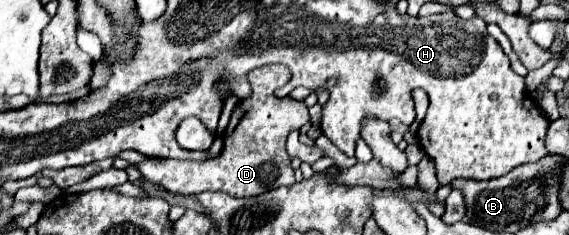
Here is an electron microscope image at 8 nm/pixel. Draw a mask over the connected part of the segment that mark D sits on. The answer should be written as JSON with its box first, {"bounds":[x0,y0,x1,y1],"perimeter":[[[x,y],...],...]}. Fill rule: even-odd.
{"bounds":[139,64,309,198],"perimeter":[[[283,64],[263,66],[263,68],[255,68],[253,72],[249,72],[249,84],[253,88],[253,94],[247,100],[239,102],[237,108],[233,110],[233,116],[231,116],[229,126],[225,130],[223,150],[221,150],[221,154],[217,158],[203,160],[203,162],[171,160],[171,158],[147,158],[145,162],[139,164],[139,170],[151,182],[157,182],[165,190],[177,192],[177,194],[201,194],[205,190],[213,190],[213,192],[221,190],[221,192],[227,192],[229,196],[235,196],[235,198],[245,198],[245,196],[249,198],[249,196],[259,196],[263,192],[267,192],[267,190],[283,186],[285,184],[283,176],[293,176],[291,158],[289,158],[289,154],[285,150],[285,140],[287,140],[291,130],[301,128],[303,124],[309,122],[309,111],[303,101],[293,100],[293,98],[275,98],[273,96],[273,92],[281,84],[287,84],[289,78],[291,78],[291,72]]]}

